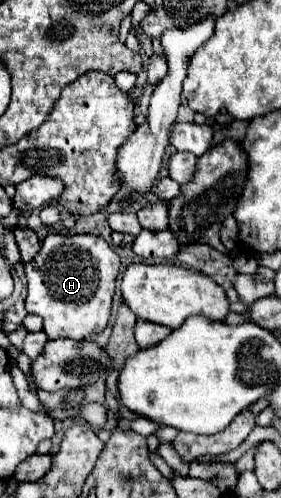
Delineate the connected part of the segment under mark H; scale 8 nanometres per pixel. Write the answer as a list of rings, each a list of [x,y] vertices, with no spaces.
[[[49,234],[43,240],[33,264],[29,262],[25,266],[25,276],[29,280],[25,308],[29,314],[43,318],[43,332],[47,334],[47,340],[83,340],[107,326],[119,266],[119,256],[99,236]]]

